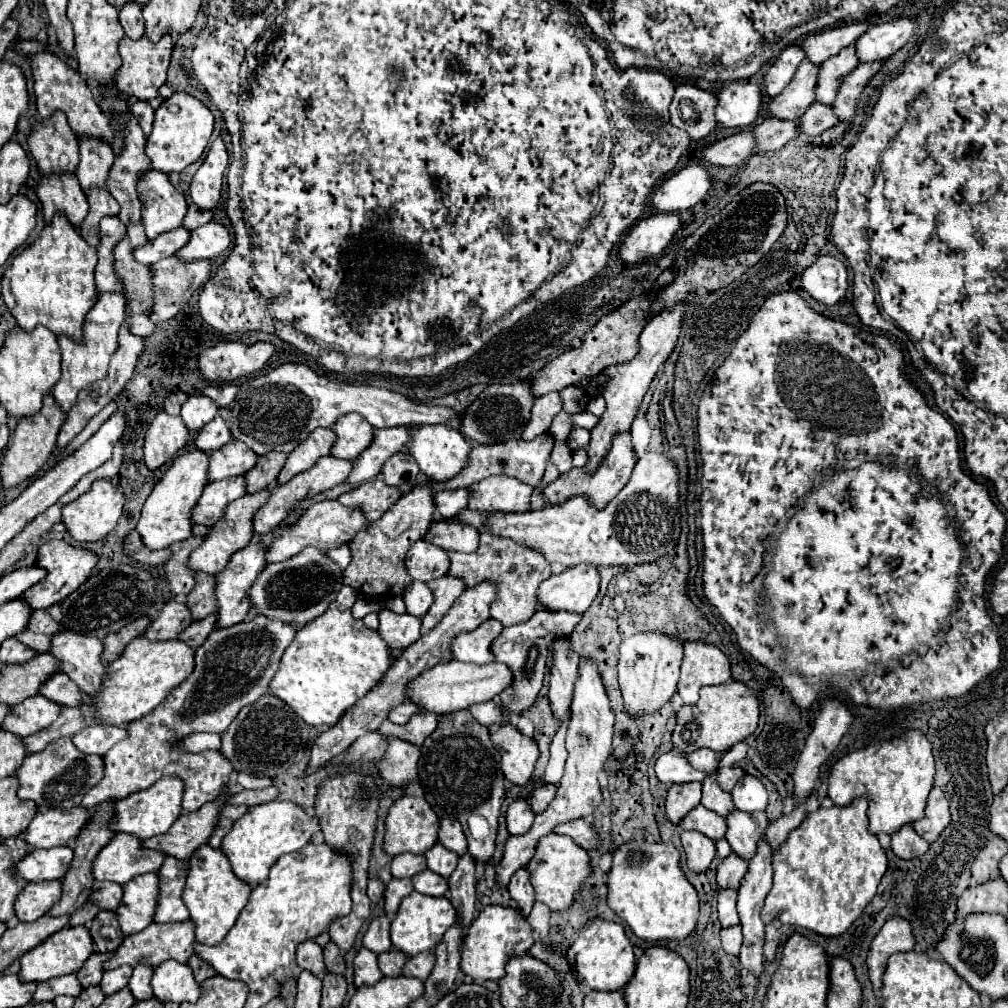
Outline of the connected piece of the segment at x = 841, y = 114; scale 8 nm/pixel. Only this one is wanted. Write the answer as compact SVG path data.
M884 61L878 63L858 63L850 75L846 75L838 87L838 95L832 103L832 111L838 117L838 121L850 121L856 115L856 103L862 95L864 85L870 81L872 75L880 71Z

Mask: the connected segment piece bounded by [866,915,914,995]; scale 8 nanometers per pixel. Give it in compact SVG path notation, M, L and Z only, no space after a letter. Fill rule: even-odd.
M892 915L886 919L886 923L882 925L882 929L878 931L878 935L874 937L874 941L870 943L870 951L868 951L868 975L870 981L874 985L874 993L878 995L882 989L882 975L886 971L886 961L892 953L900 953L900 951L912 951L914 947L914 935L912 935L912 927L906 919Z

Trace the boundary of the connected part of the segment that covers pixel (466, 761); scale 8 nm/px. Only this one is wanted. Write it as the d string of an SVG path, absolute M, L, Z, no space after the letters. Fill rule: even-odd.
M468 709L454 711L438 717L438 727L422 745L422 755L418 759L420 787L424 799L430 803L438 817L458 819L464 827L468 839L468 851L476 857L478 863L486 863L494 853L498 815L504 801L504 775L498 769L498 749L490 741L490 733L480 725ZM482 815L490 823L490 835L486 841L478 841L468 831L468 817Z

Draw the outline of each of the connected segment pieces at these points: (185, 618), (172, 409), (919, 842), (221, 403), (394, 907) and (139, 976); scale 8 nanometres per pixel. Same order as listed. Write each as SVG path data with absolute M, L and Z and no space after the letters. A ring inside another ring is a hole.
M168 601L158 617L148 625L148 629L144 631L144 637L150 641L168 641L168 639L176 639L178 631L182 631L184 627L188 627L190 621L190 611L186 611L186 607L182 603L176 601Z
M182 391L170 393L170 395L166 397L166 401L164 401L164 411L170 413L170 415L180 415L180 407L182 407L182 403L184 403L186 399L188 399L188 395L182 393Z
M910 825L900 827L896 833L890 835L890 839L892 839L890 841L892 851L900 859L914 859L914 857L924 855L928 851L928 843Z
M220 383L220 385L208 385L202 393L210 397L218 407L228 407L236 397L238 387L234 383Z
M406 877L406 879L392 879L388 885L386 885L386 891L384 891L384 909L386 909L386 915L392 919L400 907L400 901L410 895L414 891L412 887L412 881Z
M146 965L134 967L134 973L128 981L128 987L130 987L130 993L134 995L136 1001L144 1001L144 999L152 997L152 987L150 987L152 971L154 971L154 967L146 967Z

